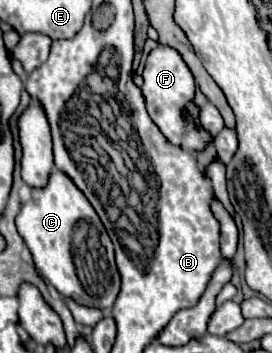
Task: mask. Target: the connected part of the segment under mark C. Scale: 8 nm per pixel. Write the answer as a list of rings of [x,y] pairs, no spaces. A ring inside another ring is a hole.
[[[53,168],[53,172],[49,174],[49,182],[43,188],[31,188],[33,192],[33,204],[23,204],[19,214],[17,214],[17,230],[21,234],[21,238],[25,240],[35,268],[37,272],[51,282],[51,286],[61,294],[61,296],[69,296],[73,298],[77,304],[83,306],[93,306],[93,308],[101,308],[107,310],[113,306],[117,294],[119,294],[119,274],[115,268],[115,260],[113,260],[113,244],[109,234],[105,232],[97,212],[93,210],[93,206],[89,204],[89,200],[85,198],[85,194],[73,184],[73,180],[69,180],[69,176],[65,176],[65,172]],[[71,244],[77,244],[77,264],[73,262],[73,250]]]

